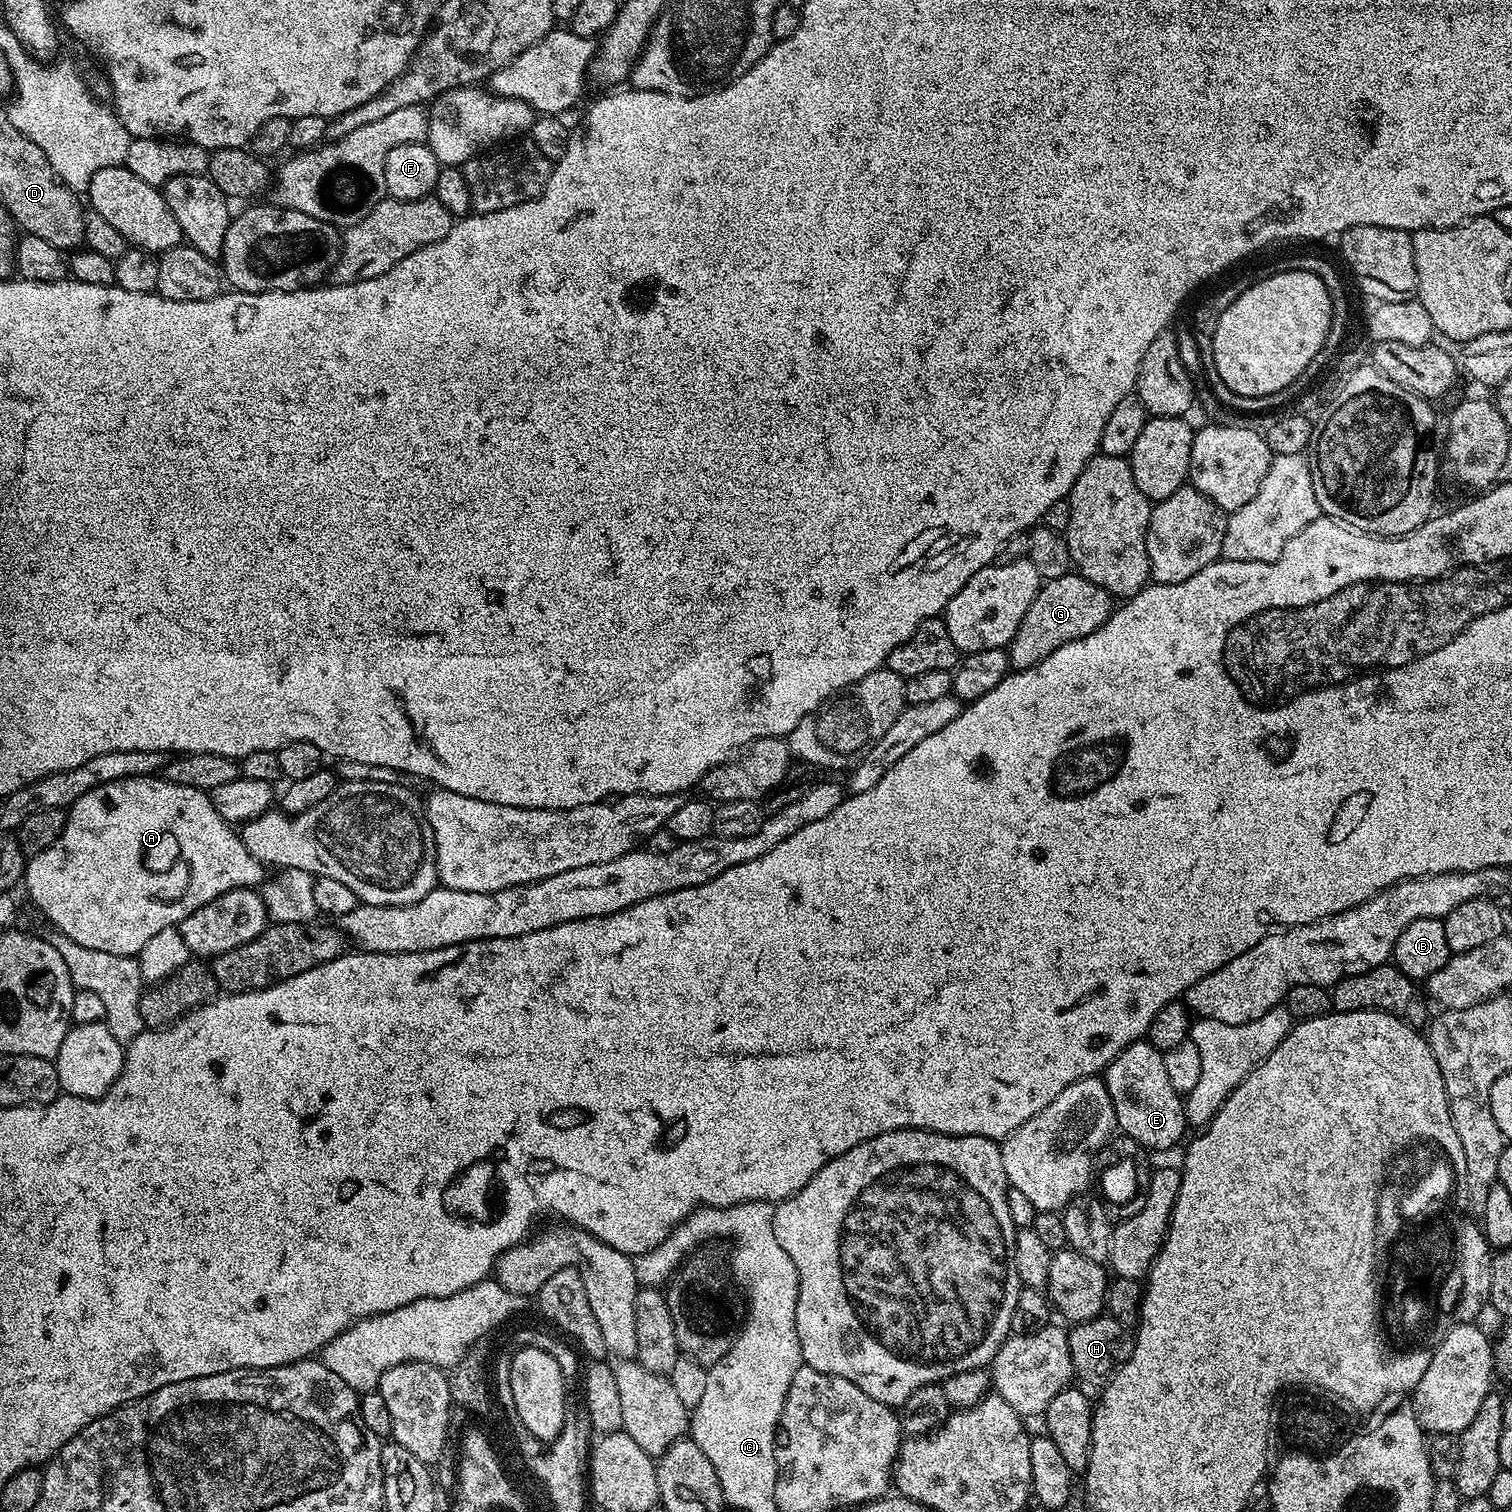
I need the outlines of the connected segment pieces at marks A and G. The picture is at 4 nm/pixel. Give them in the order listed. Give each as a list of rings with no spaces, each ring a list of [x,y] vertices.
[[[159,775],[131,776],[125,780],[115,780],[106,782],[78,798],[72,807],[67,809],[64,817],[64,829],[62,834],[42,854],[31,857],[27,861],[22,888],[28,891],[28,896],[32,899],[32,904],[53,924],[55,931],[66,938],[73,939],[81,946],[90,947],[92,950],[102,950],[109,954],[139,957],[142,946],[154,938],[161,930],[173,926],[179,926],[194,910],[206,906],[206,902],[214,902],[222,894],[226,894],[235,888],[256,888],[263,885],[266,880],[265,865],[260,863],[258,858],[246,850],[246,846],[240,840],[240,833],[233,825],[226,823],[222,814],[214,810],[211,795],[207,791],[192,789],[190,786],[178,786],[174,782],[165,780]]]
[[[1069,574],[1043,581],[1036,589],[1034,602],[1030,602],[1026,614],[1020,618],[1018,630],[1007,641],[1009,665],[1016,670],[1038,666],[1038,662],[1050,658],[1058,646],[1066,646],[1066,642],[1094,634],[1094,630],[1105,624],[1113,611],[1113,597],[1102,586],[1090,582],[1084,576]]]

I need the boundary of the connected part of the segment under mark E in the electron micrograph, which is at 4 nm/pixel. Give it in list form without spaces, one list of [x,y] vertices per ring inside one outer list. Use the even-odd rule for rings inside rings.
[[[1147,1039],[1137,1040],[1118,1053],[1103,1069],[1102,1079],[1114,1106],[1117,1129],[1123,1135],[1134,1138],[1141,1149],[1153,1148],[1156,1152],[1164,1152],[1180,1139],[1185,1139],[1186,1121],[1181,1093],[1170,1086],[1164,1053],[1149,1044]]]

